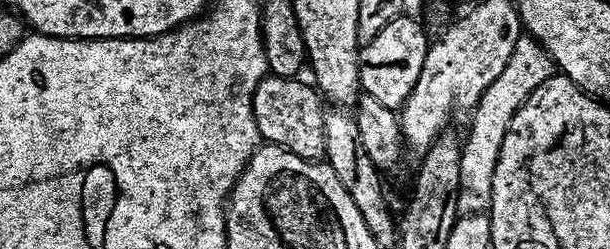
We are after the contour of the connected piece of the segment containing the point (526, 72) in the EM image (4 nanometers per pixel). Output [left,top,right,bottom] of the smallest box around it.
[458,33,553,216]

